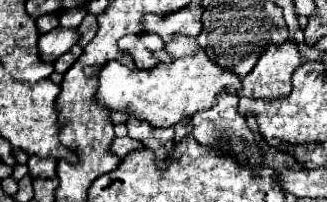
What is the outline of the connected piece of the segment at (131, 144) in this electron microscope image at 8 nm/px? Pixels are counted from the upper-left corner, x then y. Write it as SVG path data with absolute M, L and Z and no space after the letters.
M116 137L110 145L110 153L118 155L118 157L124 157L126 153L134 151L134 149L140 149L142 143L136 141L136 139L130 139L130 137Z

